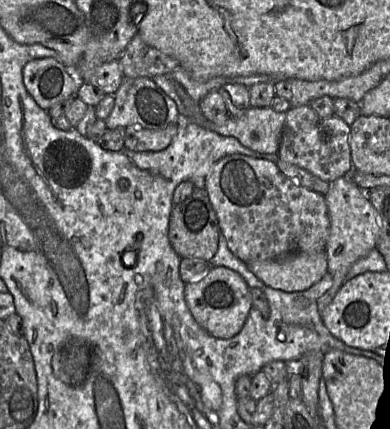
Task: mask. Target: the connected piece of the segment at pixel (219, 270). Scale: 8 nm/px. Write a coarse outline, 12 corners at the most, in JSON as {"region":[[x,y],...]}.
{"region":[[211,267],[186,283],[193,318],[216,338],[242,330],[253,307],[237,272]]}

